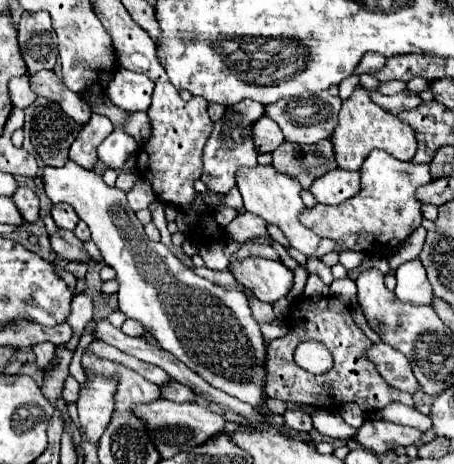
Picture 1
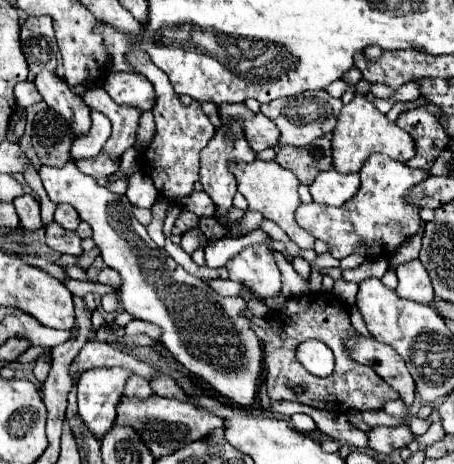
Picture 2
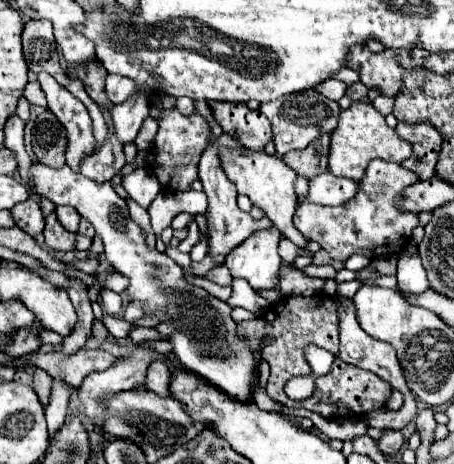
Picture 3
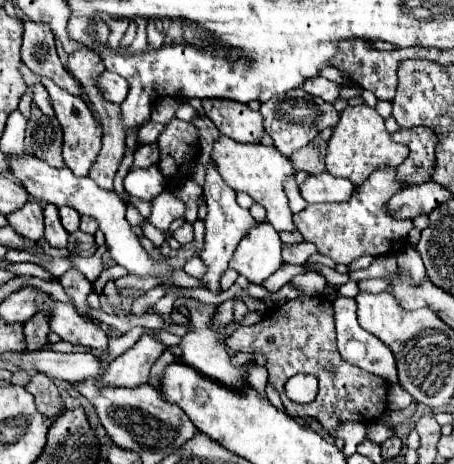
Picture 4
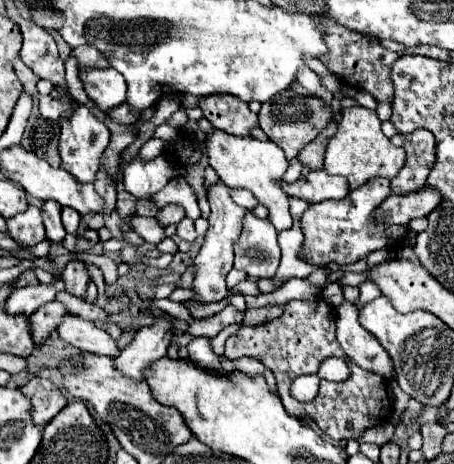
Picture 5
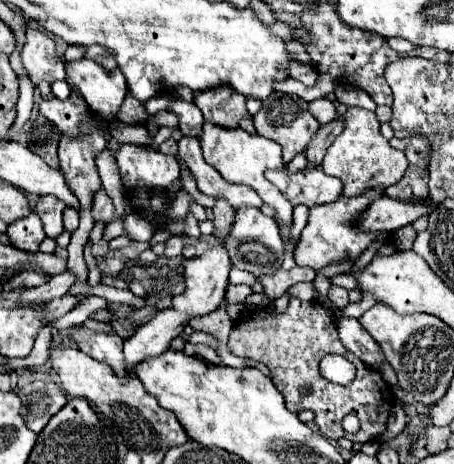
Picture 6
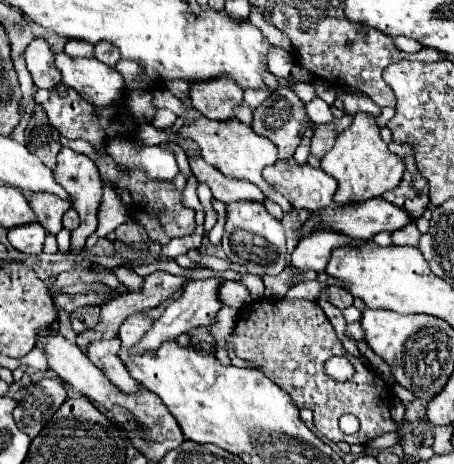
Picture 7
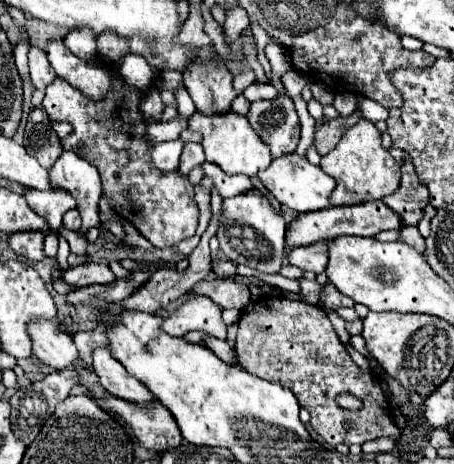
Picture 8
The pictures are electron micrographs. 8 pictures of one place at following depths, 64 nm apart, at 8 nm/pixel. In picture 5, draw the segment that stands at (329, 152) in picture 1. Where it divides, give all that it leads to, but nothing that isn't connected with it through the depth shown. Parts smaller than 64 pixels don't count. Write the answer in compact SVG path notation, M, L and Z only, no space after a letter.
M330 122L310 144L306 144L298 152L300 164L306 166L308 170L322 170L322 166L324 166L324 148L326 148L330 136L334 136L334 132L336 132L336 122Z

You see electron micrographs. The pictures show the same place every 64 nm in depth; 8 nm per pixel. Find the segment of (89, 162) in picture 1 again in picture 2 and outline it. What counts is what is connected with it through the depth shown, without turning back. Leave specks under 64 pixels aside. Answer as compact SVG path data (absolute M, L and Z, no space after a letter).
M92 110L92 126L90 126L90 130L86 134L80 134L74 140L72 148L70 148L72 160L94 158L102 150L108 136L110 136L110 120L104 114Z

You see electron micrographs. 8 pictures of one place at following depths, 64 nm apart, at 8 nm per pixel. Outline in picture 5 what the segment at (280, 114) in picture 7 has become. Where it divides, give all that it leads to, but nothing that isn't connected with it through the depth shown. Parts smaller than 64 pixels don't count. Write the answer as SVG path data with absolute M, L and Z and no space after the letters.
M282 92L262 104L258 118L260 118L260 128L266 132L266 136L284 150L288 160L292 160L336 116L334 116L332 108L326 106L320 98L300 96L296 92Z

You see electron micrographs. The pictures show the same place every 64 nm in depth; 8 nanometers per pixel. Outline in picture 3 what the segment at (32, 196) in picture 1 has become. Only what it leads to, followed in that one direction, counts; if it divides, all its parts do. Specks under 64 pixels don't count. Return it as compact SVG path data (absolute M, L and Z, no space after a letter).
M28 198L16 204L16 208L12 208L12 216L16 220L16 226L30 236L38 236L44 230L44 216L36 198Z

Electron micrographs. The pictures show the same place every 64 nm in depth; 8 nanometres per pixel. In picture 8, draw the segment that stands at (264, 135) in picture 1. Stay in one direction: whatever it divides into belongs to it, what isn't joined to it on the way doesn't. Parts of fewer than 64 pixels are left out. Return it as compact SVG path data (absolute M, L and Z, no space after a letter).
M194 64L184 72L184 86L196 110L214 116L230 112L230 102L240 94L232 84L232 74L224 66Z

